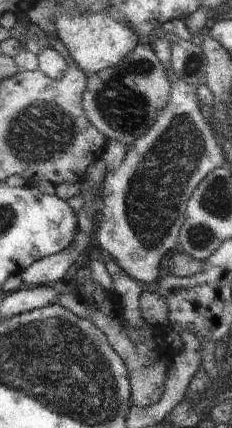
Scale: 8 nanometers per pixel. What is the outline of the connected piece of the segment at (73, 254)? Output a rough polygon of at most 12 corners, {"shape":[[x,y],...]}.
{"shape":[[78,231],[63,251],[34,261],[27,285],[51,285],[84,257],[90,237]]}

